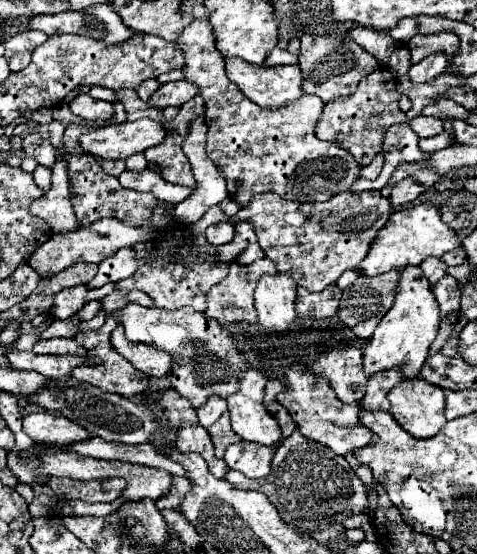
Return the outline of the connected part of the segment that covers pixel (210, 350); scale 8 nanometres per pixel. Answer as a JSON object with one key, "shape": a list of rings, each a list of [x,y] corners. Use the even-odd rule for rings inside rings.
{"shape":[[[127,304],[121,310],[121,324],[125,328],[125,336],[131,342],[151,345],[171,354],[171,384],[173,388],[187,398],[193,408],[201,402],[207,402],[209,396],[227,398],[237,390],[235,374],[239,370],[249,368],[243,354],[237,352],[235,342],[225,328],[213,318],[207,318],[201,312],[191,308],[179,310],[163,310],[163,308],[143,308],[139,304]]]}

